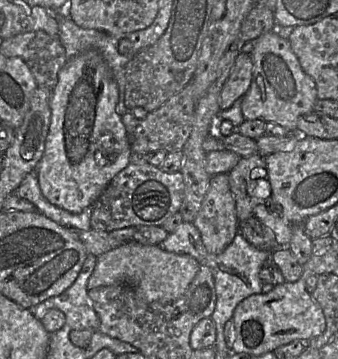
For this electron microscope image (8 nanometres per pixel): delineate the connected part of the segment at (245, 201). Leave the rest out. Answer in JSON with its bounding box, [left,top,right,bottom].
[228,155,270,222]

